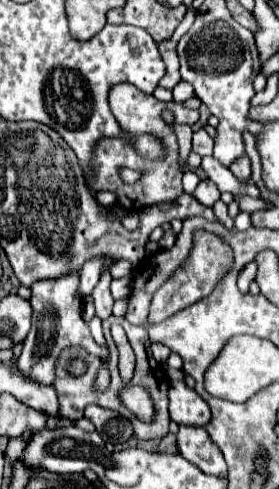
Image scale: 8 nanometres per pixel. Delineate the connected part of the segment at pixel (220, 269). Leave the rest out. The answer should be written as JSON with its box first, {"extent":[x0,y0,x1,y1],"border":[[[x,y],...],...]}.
{"extent":[147,229,233,325],"border":[[[203,229],[193,231],[193,247],[189,251],[189,257],[155,291],[155,295],[151,299],[147,321],[151,325],[161,323],[161,321],[167,319],[167,315],[173,315],[175,311],[181,311],[181,309],[197,303],[199,299],[207,297],[219,285],[219,281],[223,281],[223,275],[227,275],[231,271],[231,267],[233,267],[233,251],[231,251],[231,247],[229,247],[229,243],[225,239],[221,239],[215,233],[203,231]]]}

